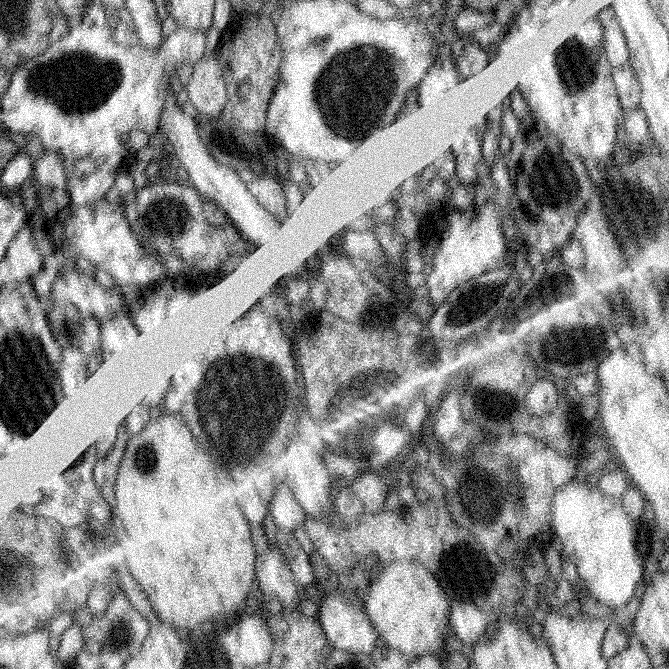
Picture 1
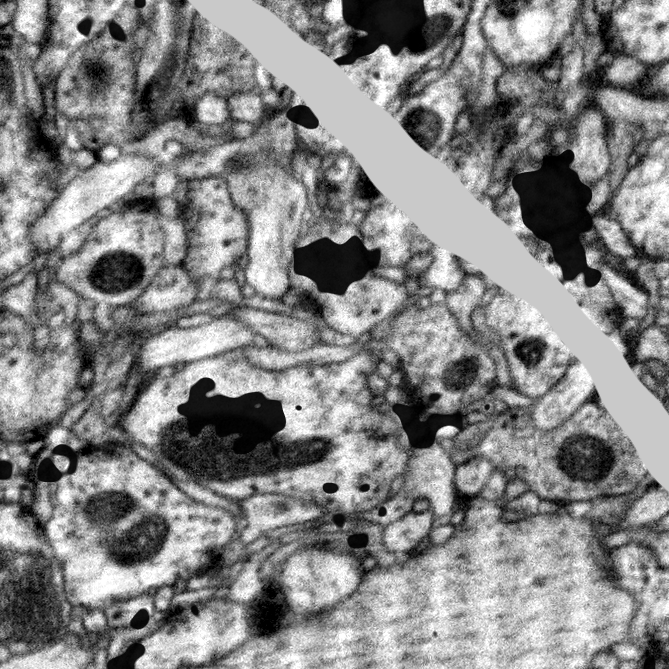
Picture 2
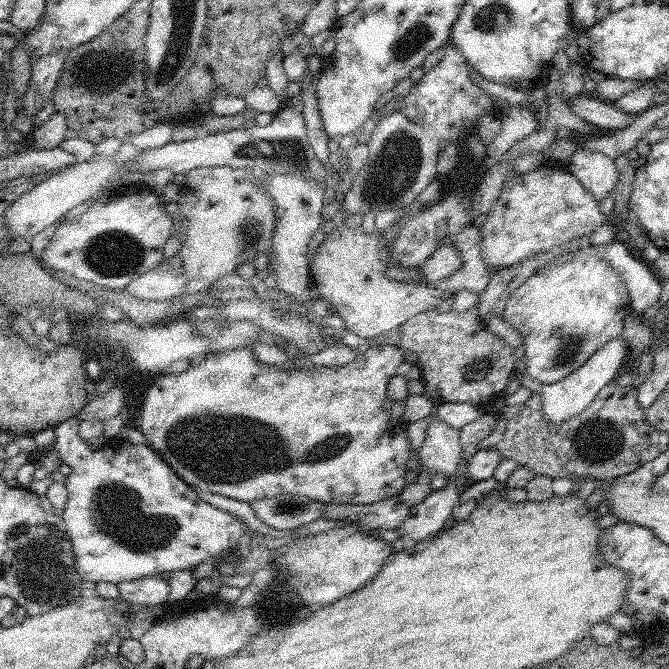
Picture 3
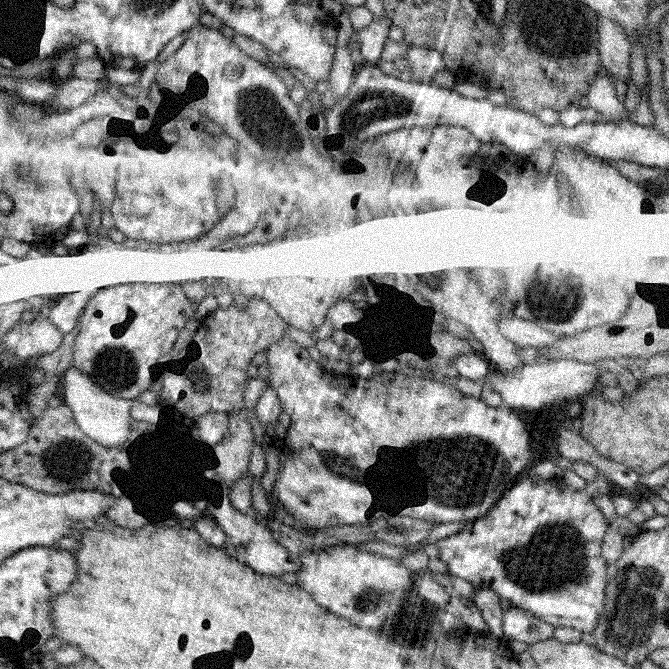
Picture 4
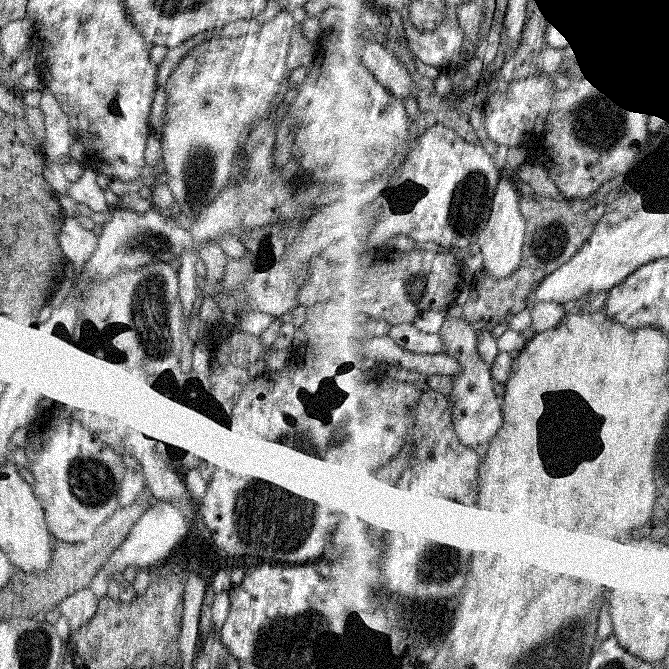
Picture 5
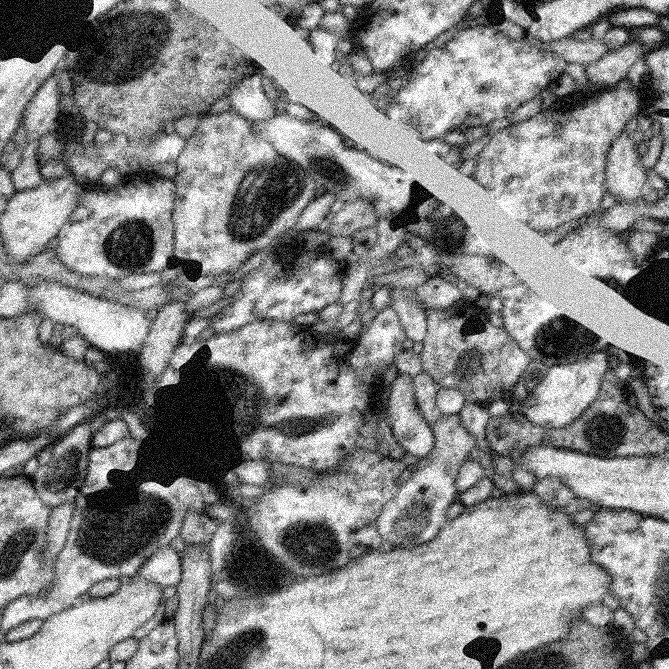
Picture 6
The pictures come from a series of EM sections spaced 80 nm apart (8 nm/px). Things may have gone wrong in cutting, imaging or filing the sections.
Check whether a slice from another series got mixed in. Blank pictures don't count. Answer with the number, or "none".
1

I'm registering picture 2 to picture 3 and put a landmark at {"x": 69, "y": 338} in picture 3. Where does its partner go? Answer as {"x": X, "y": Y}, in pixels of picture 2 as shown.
{"x": 69, "y": 351}

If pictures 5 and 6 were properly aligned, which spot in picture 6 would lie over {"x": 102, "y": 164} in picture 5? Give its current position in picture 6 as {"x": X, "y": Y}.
{"x": 357, "y": 39}

